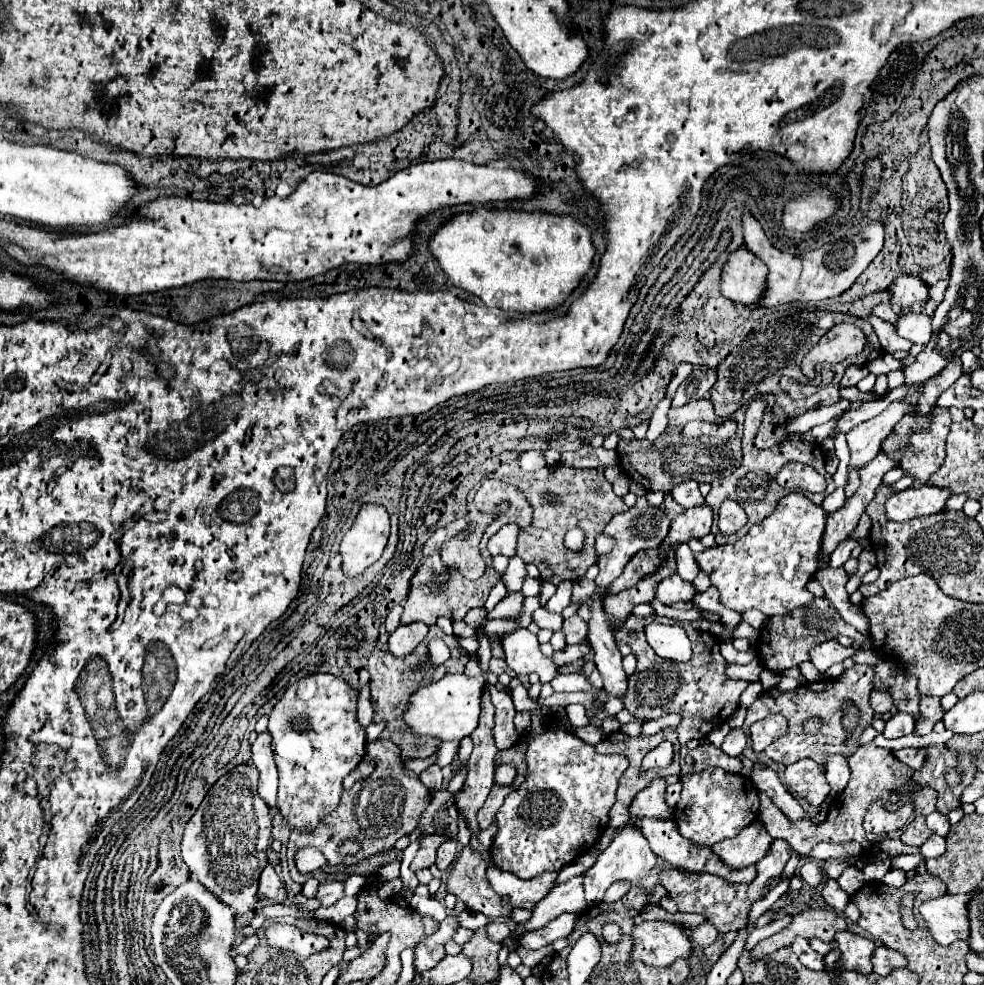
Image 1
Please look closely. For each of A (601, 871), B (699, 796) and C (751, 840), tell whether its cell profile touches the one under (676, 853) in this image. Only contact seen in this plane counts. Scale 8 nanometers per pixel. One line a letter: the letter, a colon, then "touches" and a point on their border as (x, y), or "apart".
A: touches (645, 839)
B: touches (688, 839)
C: touches (727, 864)

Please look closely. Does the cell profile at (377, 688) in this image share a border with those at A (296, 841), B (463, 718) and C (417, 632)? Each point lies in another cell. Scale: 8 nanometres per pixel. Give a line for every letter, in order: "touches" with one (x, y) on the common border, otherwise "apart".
A: touches (396, 744)
B: touches (420, 687)
C: touches (413, 650)

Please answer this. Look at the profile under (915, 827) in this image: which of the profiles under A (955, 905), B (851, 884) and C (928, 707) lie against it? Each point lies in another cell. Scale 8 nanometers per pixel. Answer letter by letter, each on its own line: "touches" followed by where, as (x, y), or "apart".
A: apart
B: apart
C: apart

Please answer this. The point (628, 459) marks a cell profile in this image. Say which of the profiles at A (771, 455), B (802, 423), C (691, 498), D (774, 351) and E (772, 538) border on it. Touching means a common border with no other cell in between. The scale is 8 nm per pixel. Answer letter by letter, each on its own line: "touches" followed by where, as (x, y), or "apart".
A: touches (730, 473)
B: apart
C: touches (684, 480)
D: touches (713, 409)
E: apart

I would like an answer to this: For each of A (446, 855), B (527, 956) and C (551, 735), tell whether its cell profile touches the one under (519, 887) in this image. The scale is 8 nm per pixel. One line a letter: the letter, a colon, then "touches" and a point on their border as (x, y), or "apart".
A: apart
B: apart
C: touches (522, 877)

